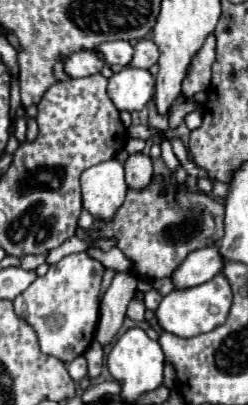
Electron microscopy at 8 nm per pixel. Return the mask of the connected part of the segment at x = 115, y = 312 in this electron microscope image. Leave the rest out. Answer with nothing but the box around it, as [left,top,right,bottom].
[95,272,137,346]

